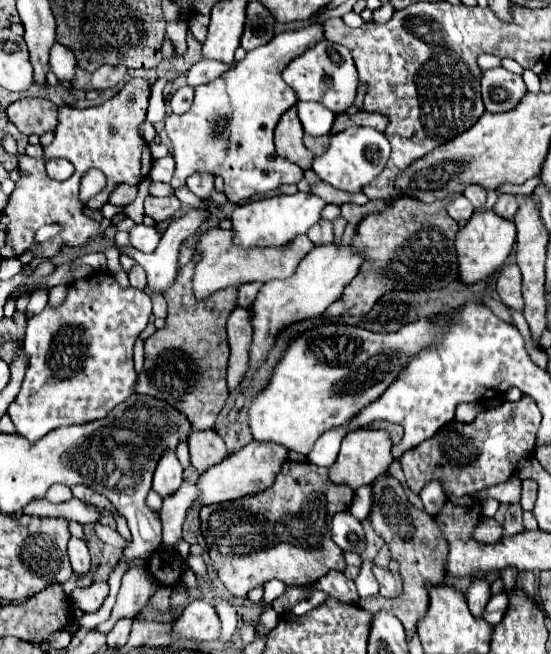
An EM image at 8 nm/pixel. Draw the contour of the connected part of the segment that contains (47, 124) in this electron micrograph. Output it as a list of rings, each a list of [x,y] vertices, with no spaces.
[[[23,98],[7,108],[7,118],[19,128],[21,134],[43,136],[57,126],[57,106],[43,98]]]

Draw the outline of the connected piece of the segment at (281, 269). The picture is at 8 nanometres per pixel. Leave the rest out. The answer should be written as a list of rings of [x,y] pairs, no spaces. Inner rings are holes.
[[[209,228],[199,236],[199,242],[195,244],[195,254],[199,254],[199,262],[195,264],[193,274],[193,294],[197,300],[205,300],[217,290],[229,288],[229,286],[241,286],[247,282],[269,282],[275,278],[289,278],[297,264],[303,260],[303,256],[313,248],[307,236],[295,238],[291,246],[287,248],[255,248],[255,250],[239,250],[237,246],[231,246],[231,230],[221,228]]]

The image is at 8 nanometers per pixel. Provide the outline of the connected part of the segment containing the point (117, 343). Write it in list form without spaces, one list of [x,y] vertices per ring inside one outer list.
[[[97,272],[91,278],[69,286],[67,300],[59,308],[47,306],[41,314],[29,318],[27,334],[23,340],[27,354],[27,374],[19,394],[7,408],[7,414],[11,416],[17,432],[29,442],[37,442],[59,426],[99,420],[125,398],[129,398],[137,378],[137,372],[133,370],[133,344],[147,326],[149,316],[151,298],[145,292],[137,288],[123,290],[113,276],[107,272]]]

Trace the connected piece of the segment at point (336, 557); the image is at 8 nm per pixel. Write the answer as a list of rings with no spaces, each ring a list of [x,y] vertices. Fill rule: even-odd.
[[[285,462],[281,472],[277,474],[271,490],[251,496],[251,502],[241,504],[211,504],[203,506],[199,512],[201,534],[207,542],[207,552],[211,556],[213,568],[225,588],[243,598],[253,588],[263,586],[265,582],[277,578],[287,586],[309,586],[327,574],[329,570],[343,572],[345,560],[343,550],[335,546],[331,540],[331,530],[327,530],[331,518],[337,512],[345,512],[353,500],[353,490],[343,484],[333,484],[329,480],[327,468],[319,468],[315,464],[299,464]]]

